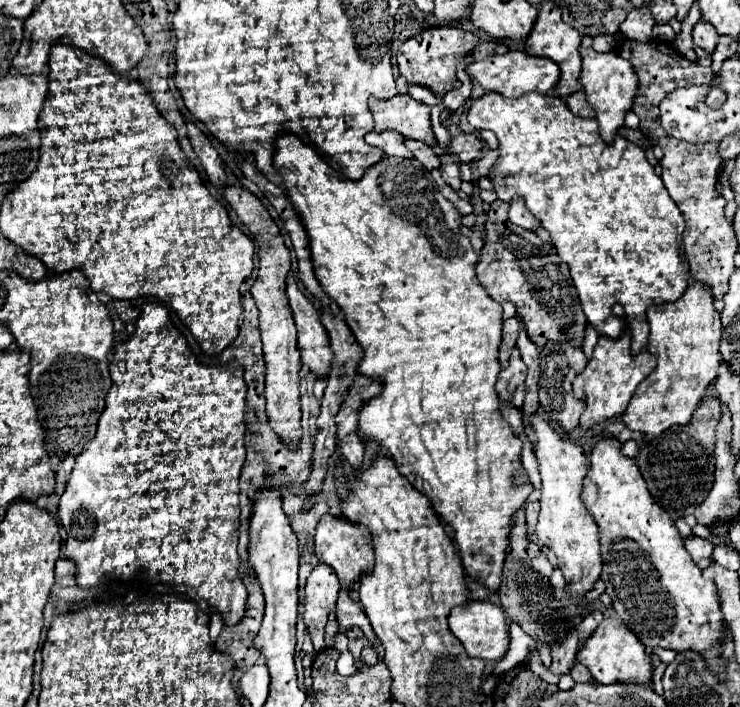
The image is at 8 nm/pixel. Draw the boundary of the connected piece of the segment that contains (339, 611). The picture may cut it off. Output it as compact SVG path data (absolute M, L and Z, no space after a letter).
M342 588L336 602L336 616L340 622L340 630L348 630L352 626L364 626L364 610L360 604L352 600L352 588Z

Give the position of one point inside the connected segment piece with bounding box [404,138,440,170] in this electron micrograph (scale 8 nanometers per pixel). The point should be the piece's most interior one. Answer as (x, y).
(422, 153)

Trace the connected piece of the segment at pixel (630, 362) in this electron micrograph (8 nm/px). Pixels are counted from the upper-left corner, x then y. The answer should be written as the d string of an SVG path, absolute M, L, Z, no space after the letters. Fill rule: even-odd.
M626 326L624 334L620 338L608 338L600 336L598 344L594 348L592 360L588 360L586 368L576 376L574 380L574 394L576 398L584 398L586 408L580 416L582 428L590 428L594 424L600 424L612 416L618 416L628 406L628 400L634 396L636 386L656 368L654 354L644 350L640 354L632 354L630 348L630 330Z

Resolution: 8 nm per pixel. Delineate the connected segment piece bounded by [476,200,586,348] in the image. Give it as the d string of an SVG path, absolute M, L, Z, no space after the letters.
M496 200L486 214L488 220L484 250L476 266L480 284L496 302L510 300L516 306L516 312L526 326L528 338L538 348L542 348L546 340L570 340L580 346L584 338L586 316L568 274L568 266L560 260L552 244L542 242L534 232L514 226L508 220L508 208L510 206L506 202Z

